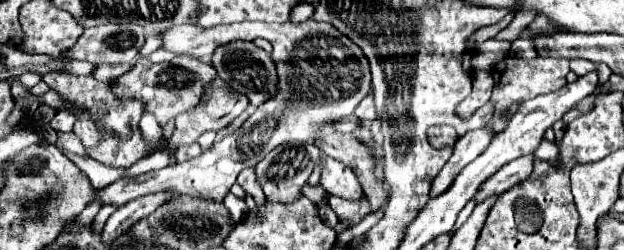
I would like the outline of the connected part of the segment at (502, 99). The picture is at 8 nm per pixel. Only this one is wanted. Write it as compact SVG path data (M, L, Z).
M506 56L506 60L502 60L494 70L494 92L492 92L492 102L496 108L494 114L494 122L502 122L502 114L506 112L506 106L510 106L512 102L520 104L526 102L530 98L536 98L538 94L546 94L550 90L558 90L560 86L566 84L566 74L570 72L570 60L566 58L532 58L532 60L524 60L524 58L516 58L516 56Z

